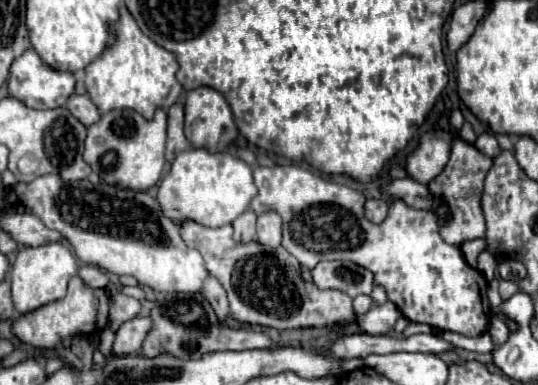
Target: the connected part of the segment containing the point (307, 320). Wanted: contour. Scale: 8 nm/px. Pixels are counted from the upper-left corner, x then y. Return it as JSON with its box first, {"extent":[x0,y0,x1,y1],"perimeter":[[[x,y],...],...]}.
{"extent":[180,224,356,330],"perimeter":[[[182,224],[180,226],[182,238],[190,248],[196,248],[202,256],[204,262],[208,264],[208,272],[220,280],[224,290],[228,292],[230,300],[230,316],[238,324],[256,324],[256,326],[270,326],[278,330],[286,328],[324,328],[324,326],[334,326],[334,324],[352,324],[356,322],[356,314],[352,308],[352,298],[344,296],[344,292],[336,290],[320,290],[316,284],[306,282],[300,274],[300,264],[298,260],[288,254],[282,246],[278,250],[264,248],[260,242],[248,242],[248,244],[238,244],[232,238],[232,226],[224,228],[206,228],[200,224]]]}

